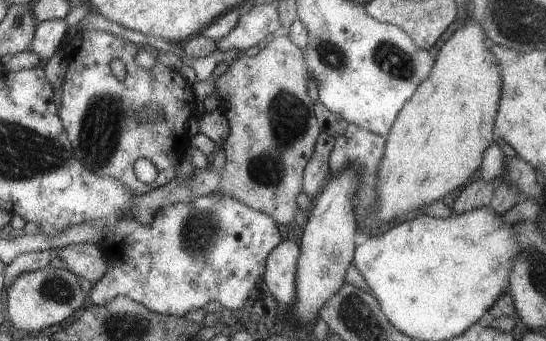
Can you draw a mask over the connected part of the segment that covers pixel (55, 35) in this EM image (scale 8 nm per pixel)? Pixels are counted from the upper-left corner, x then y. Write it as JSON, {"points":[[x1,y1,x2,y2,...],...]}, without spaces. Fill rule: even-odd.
{"points":[[52,19,38,22,30,41,30,51,33,51,41,64,52,57,58,50,58,45,68,27,63,19]]}

